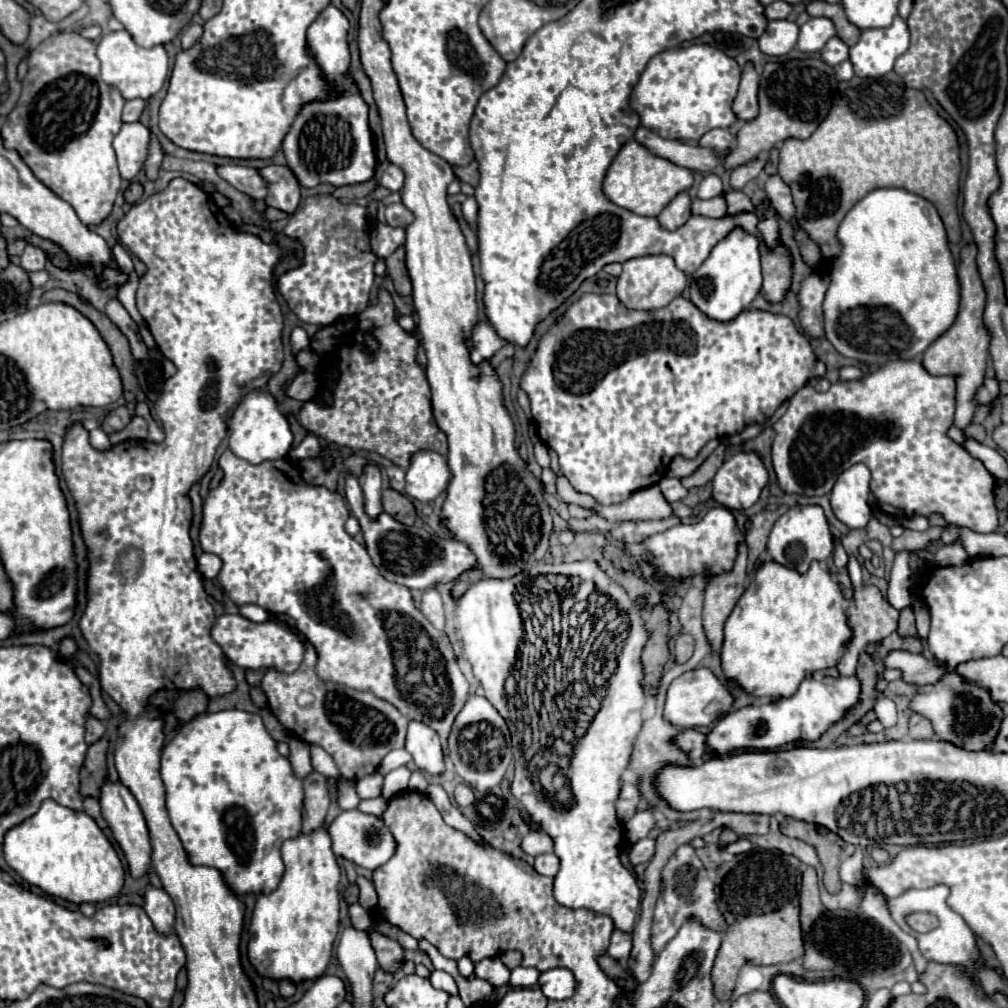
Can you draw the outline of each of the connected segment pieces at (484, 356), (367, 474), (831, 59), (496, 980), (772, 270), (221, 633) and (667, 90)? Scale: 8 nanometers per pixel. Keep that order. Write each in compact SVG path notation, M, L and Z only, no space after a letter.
M478 320L478 324L474 326L470 338L464 340L466 348L470 350L470 360L472 364L482 364L484 360L488 360L494 352L498 352L500 348L506 346L506 342L502 338L496 336L496 332L492 330L492 326L486 320Z
M368 464L358 478L360 486L364 490L364 504L366 504L366 514L376 520L382 512L382 478L380 478L380 468L374 464Z
M834 36L834 38L828 40L828 44L820 50L820 56L822 56L822 60L824 60L826 64L836 66L836 64L848 60L848 46L846 46L840 38Z
M498 956L480 960L480 962L476 964L476 968L474 968L474 974L476 974L478 978L488 980L488 982L490 982L492 986L496 986L496 988L502 986L502 984L506 984L506 982L510 980L510 968L506 968Z
M760 240L760 262L762 262L762 294L774 304L782 302L792 284L792 254L784 244L768 248Z
M224 614L212 626L212 640L224 650L226 658L244 670L260 670L260 668L278 668L280 672L294 672L304 656L302 638L296 636L280 622L250 622L240 614Z
M708 44L676 46L656 54L642 72L630 94L630 108L640 116L640 124L662 138L700 140L704 132L734 126L732 100L740 84L740 66L734 58Z

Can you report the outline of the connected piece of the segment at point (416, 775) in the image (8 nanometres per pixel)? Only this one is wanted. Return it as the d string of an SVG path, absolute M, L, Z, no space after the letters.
M413 772L409 784L408 784L408 789L409 790L414 790L416 792L423 793L425 789L428 786L428 781L425 780L425 777L423 777L423 774L420 772Z

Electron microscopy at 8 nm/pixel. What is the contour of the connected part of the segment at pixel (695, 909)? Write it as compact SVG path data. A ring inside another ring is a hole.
M688 844L678 846L678 850L670 856L662 870L662 888L654 910L654 922L652 922L652 948L654 952L660 952L670 938L678 932L678 928L688 918L698 918L704 926L712 930L724 930L724 918L720 916L716 908L716 894L714 894L714 882L708 878L704 864L696 856L696 850Z

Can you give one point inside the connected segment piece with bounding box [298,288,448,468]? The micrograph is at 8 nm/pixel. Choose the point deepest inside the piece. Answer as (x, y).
(394, 418)

